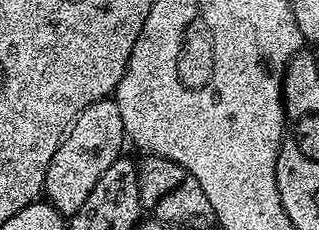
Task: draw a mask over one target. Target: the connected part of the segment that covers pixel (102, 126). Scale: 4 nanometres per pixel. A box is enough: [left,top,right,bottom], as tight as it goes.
[43,97,125,214]

